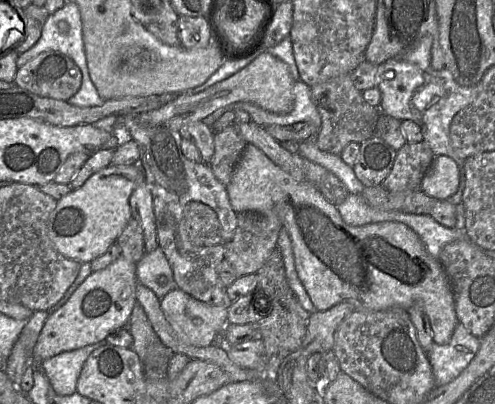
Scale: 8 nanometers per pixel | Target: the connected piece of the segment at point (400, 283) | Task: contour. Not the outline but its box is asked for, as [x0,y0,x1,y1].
[226,144,459,345]

